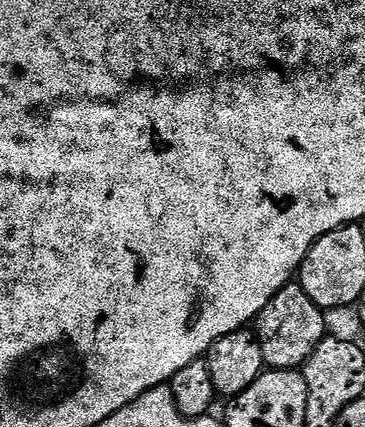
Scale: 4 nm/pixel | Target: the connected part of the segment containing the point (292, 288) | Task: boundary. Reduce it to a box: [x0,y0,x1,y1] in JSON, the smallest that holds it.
[252,282,328,370]

